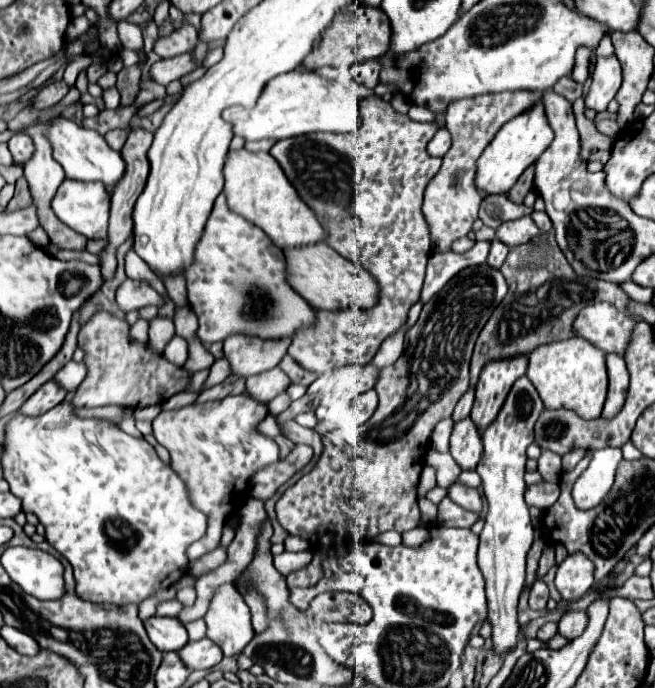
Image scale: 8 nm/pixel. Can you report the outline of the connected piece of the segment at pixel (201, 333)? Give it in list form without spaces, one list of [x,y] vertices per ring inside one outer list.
[[[220,194],[214,202],[212,214],[204,226],[204,232],[194,248],[194,260],[184,272],[186,288],[188,288],[188,302],[194,314],[198,316],[198,330],[196,338],[206,342],[218,342],[226,340],[230,334],[242,332],[258,338],[284,338],[294,336],[298,328],[304,328],[312,324],[314,310],[302,296],[298,296],[290,284],[286,284],[286,262],[282,256],[282,250],[274,246],[274,242],[252,222],[242,218],[240,214],[234,214],[226,206],[226,196]]]

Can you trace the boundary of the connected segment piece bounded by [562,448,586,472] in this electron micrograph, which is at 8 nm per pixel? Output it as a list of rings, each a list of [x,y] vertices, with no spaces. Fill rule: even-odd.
[[[576,448],[576,450],[572,450],[572,452],[568,452],[566,456],[562,456],[562,468],[568,472],[568,470],[572,470],[582,458],[584,458],[584,454],[586,454],[586,450],[584,448]]]

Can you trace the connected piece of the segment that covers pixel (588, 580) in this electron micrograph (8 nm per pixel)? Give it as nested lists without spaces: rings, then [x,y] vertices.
[[[582,552],[568,554],[556,570],[556,588],[564,600],[582,598],[594,584],[594,564]]]

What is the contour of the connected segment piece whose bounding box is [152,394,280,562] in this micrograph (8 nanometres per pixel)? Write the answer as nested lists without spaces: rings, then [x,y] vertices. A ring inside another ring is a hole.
[[[228,396],[218,402],[192,404],[180,410],[162,410],[154,420],[156,440],[170,452],[172,470],[186,482],[188,494],[198,498],[198,510],[208,516],[206,534],[192,542],[186,550],[190,562],[220,546],[224,524],[240,510],[248,492],[248,482],[254,472],[280,458],[280,448],[274,440],[256,432],[258,422],[268,414],[266,404],[250,396]]]

